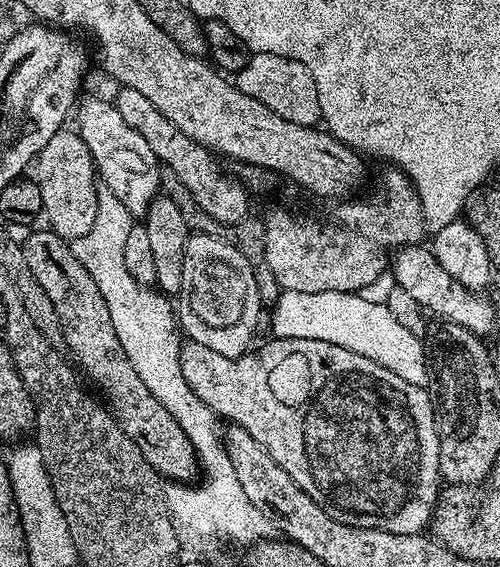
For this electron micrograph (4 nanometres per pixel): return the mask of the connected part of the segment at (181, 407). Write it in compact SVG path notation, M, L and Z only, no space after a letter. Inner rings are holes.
M100 186L97 187L96 193L98 194L98 218L94 218L94 224L90 226L90 230L86 230L86 234L71 241L72 253L78 258L78 262L82 262L82 266L86 266L86 270L90 274L90 278L94 278L98 290L102 290L102 298L106 298L106 310L110 310L110 314L124 314L124 316L114 316L114 318L128 318L130 316L130 322L144 322L144 330L138 330L138 334L142 334L142 336L138 336L136 330L130 330L128 344L138 346L138 348L126 350L132 350L132 354L142 354L142 356L146 354L148 356L148 360L142 360L142 364L138 362L138 366L134 366L134 370L138 370L140 378L146 376L146 374L142 374L144 364L150 368L148 376L172 376L172 396L164 396L164 398L157 398L157 400L175 418L178 426L182 426L186 438L190 438L196 451L199 467L202 469L202 476L205 476L204 484L200 484L201 482L172 482L165 487L164 500L168 503L168 513L172 516L172 523L185 537L188 535L192 540L229 540L232 544L251 546L271 537L274 532L273 521L262 509L256 508L254 502L250 502L250 498L246 498L242 482L238 482L238 474L234 474L234 462L230 462L228 449L222 443L222 428L216 425L218 423L216 413L210 410L210 406L206 402L202 402L202 398L198 398L198 394L194 394L194 390L190 390L186 378L182 378L182 366L180 365L182 336L177 331L178 321L174 315L173 301L167 295L157 291L155 287L139 284L134 278L134 274L130 274L130 270L126 270L126 261L122 259L122 249L126 246L126 238L130 234L130 226L134 222L134 218L128 213L126 206L122 206L122 202L118 202L118 198L114 198L110 189Z

